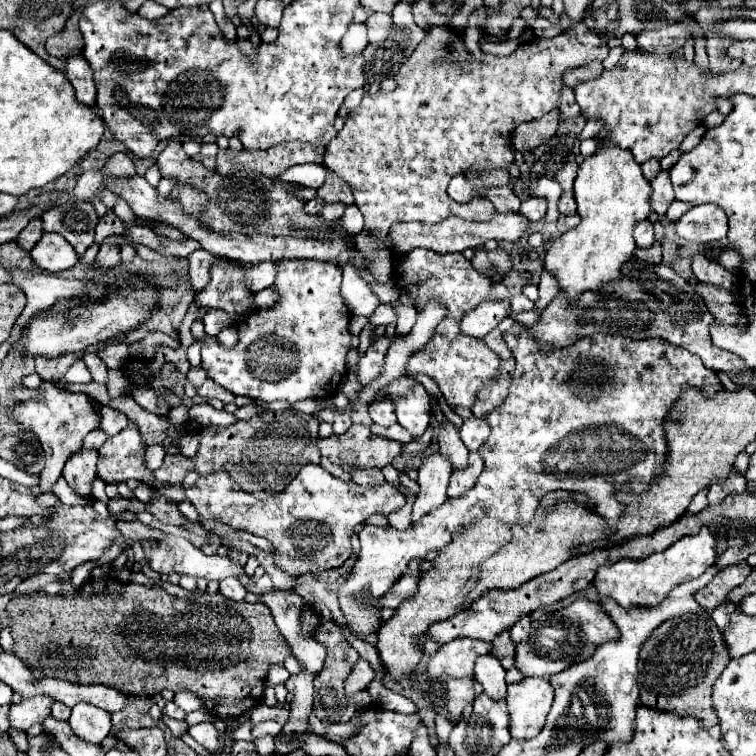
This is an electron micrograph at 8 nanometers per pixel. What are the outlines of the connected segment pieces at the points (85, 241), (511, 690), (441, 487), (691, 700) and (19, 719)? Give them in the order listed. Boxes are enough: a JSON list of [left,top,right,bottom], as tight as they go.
[[42,202,98,256],[506,678,554,740],[412,456,452,524],[638,616,730,728],[10,696,54,732]]

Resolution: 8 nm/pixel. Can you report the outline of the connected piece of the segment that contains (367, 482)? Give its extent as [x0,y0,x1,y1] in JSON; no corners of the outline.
[351,467,384,486]

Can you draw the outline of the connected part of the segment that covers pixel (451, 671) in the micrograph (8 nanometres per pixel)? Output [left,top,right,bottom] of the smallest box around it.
[428,638,492,678]

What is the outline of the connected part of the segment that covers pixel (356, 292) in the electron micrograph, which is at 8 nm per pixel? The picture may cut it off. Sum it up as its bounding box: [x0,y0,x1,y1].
[342,264,380,316]

